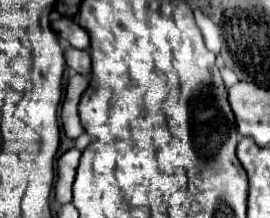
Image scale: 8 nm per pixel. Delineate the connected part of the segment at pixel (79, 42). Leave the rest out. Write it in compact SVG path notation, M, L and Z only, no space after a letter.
M62 17L58 21L52 21L52 29L56 31L58 37L68 41L76 49L88 49L90 47L90 35L74 19Z

